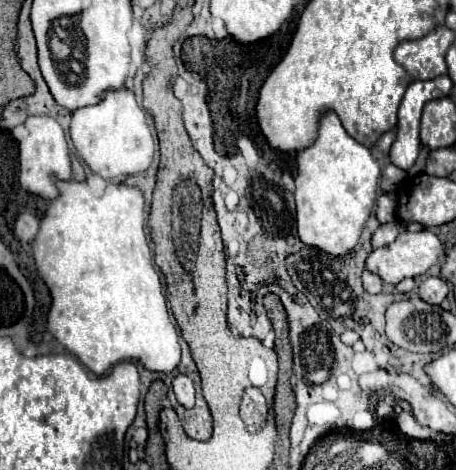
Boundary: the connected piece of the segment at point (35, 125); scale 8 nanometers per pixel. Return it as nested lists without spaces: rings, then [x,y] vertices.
[[[29,116],[25,120],[25,128],[29,130],[29,136],[21,140],[19,144],[19,184],[41,198],[57,198],[57,188],[51,180],[51,176],[57,176],[59,180],[71,178],[71,162],[69,162],[69,146],[65,140],[65,132],[59,126],[59,122],[51,116]]]

